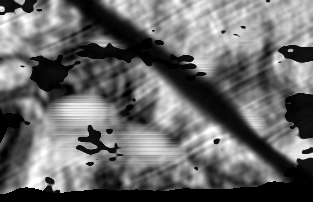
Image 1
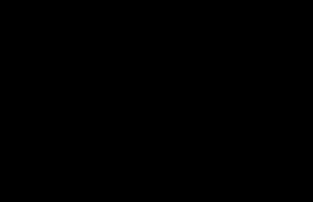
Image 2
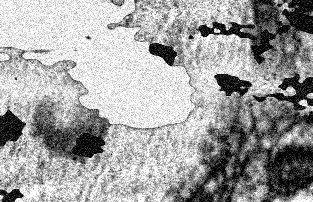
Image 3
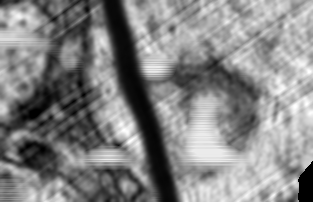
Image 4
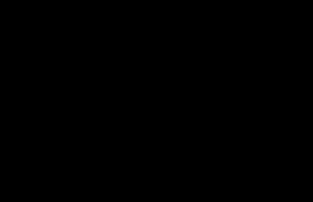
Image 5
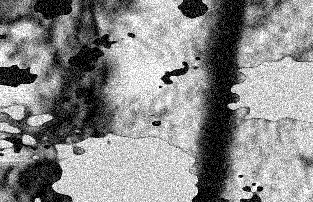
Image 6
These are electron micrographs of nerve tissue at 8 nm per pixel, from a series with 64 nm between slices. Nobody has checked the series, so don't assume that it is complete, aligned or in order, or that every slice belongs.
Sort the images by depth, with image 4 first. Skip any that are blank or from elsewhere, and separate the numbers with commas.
4, 1, 3, 6

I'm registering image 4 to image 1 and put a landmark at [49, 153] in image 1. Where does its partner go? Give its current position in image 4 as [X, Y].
[37, 199]

